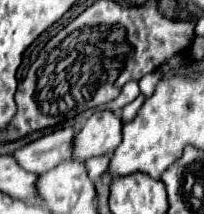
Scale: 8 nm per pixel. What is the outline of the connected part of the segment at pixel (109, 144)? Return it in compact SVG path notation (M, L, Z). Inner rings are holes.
M112 110L94 112L84 128L74 138L74 154L80 160L88 160L100 154L112 154L122 142L122 126L120 114Z

